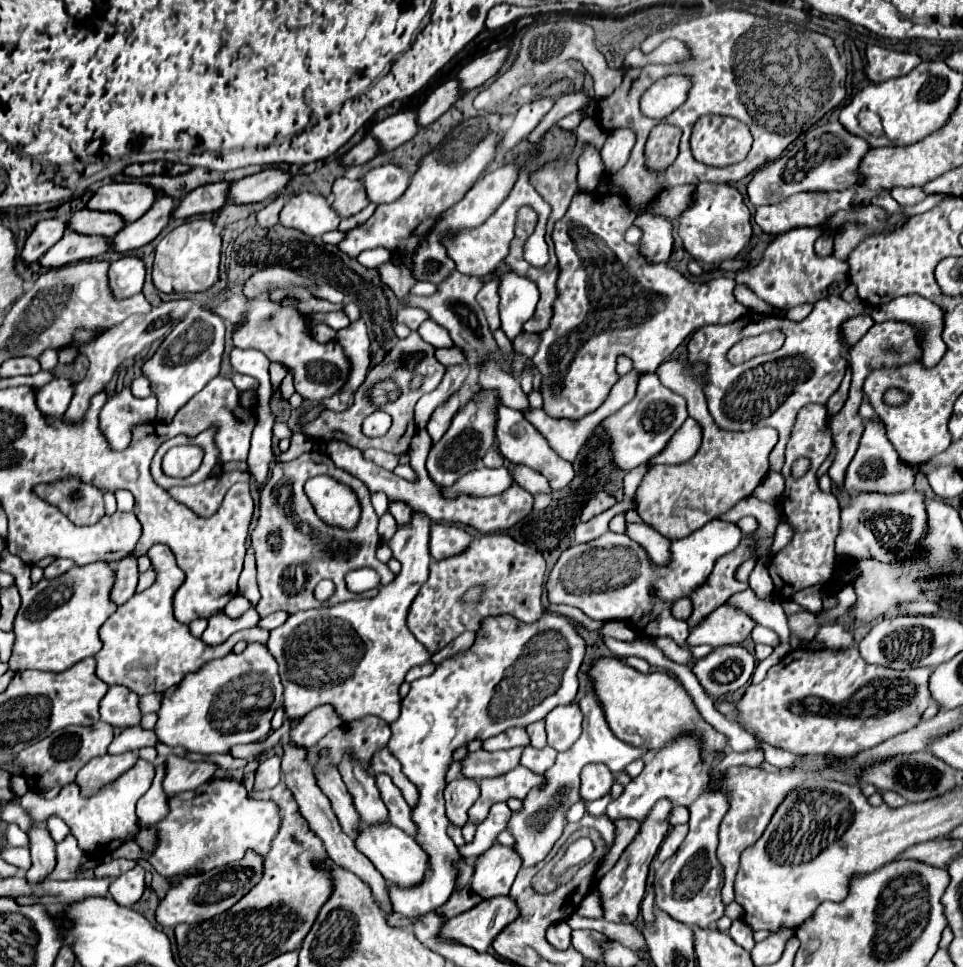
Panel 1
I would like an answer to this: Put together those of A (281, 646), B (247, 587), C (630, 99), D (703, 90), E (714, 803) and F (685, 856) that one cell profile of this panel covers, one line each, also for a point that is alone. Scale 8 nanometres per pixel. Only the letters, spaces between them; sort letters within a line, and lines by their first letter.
A
B
C D
E F

